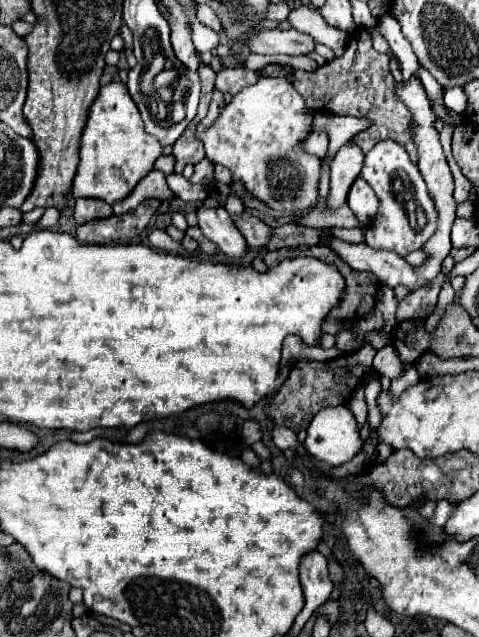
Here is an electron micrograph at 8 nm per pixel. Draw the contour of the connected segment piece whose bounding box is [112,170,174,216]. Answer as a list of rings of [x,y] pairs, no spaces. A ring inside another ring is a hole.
[[[152,170],[148,176],[144,176],[136,190],[132,190],[124,200],[112,204],[112,210],[114,214],[126,214],[130,210],[134,210],[140,202],[148,200],[148,198],[160,198],[160,200],[170,200],[174,194],[168,190],[168,184],[166,184],[166,176],[158,170]]]

